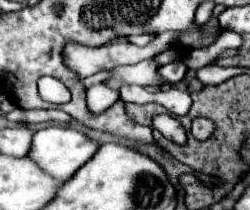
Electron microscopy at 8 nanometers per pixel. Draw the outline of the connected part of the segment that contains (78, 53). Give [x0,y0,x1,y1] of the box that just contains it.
[63,34,177,78]

